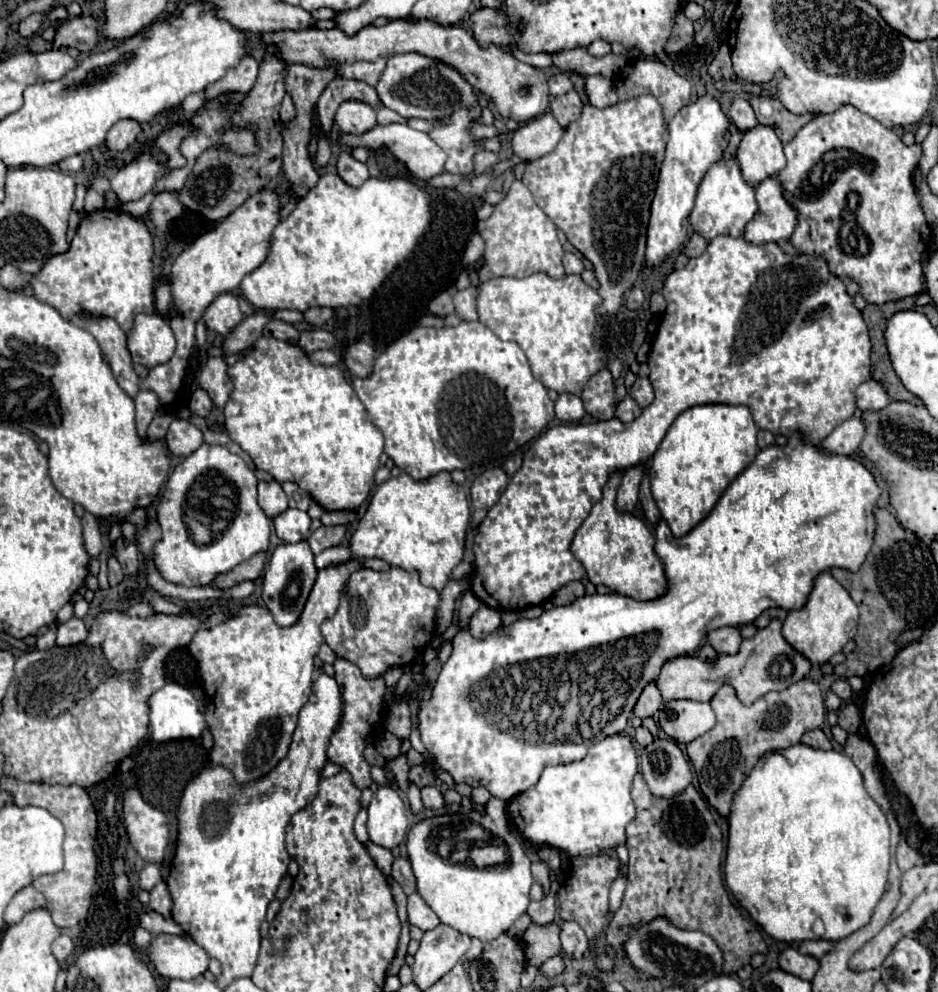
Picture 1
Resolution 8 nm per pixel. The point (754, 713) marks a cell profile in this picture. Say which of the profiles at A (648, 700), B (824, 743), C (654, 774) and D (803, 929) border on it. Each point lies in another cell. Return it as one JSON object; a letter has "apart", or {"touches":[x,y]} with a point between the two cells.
{"A":"apart","B":{"touches":[810,731]},"C":{"touches":[689,761]},"D":{"touches":[754,768]}}

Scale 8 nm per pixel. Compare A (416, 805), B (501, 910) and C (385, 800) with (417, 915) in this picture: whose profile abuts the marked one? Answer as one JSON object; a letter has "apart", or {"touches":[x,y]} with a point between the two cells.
{"A":"apart","B":{"touches":[429,906]},"C":"apart"}

